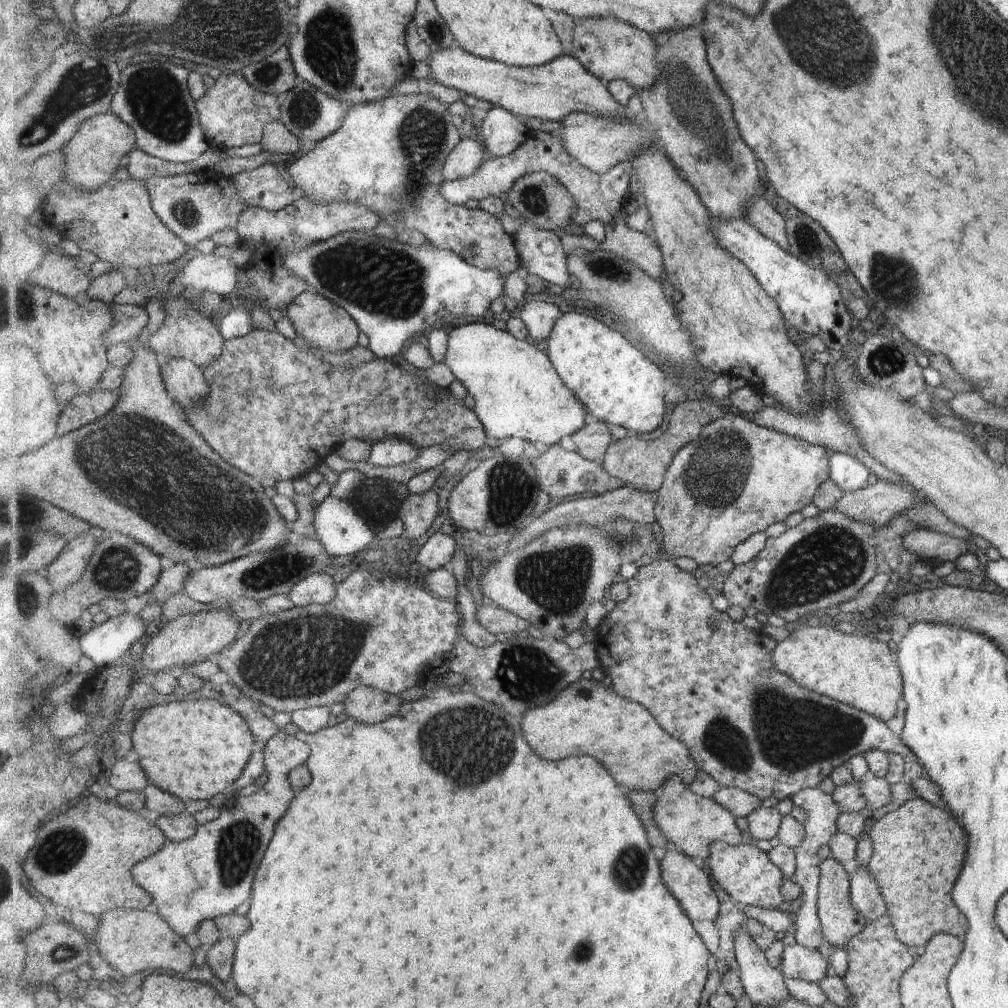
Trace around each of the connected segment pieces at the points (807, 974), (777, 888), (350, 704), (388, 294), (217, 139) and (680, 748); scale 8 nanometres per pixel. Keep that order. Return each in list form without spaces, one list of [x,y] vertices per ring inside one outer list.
[[[798,942],[786,945],[781,972],[785,977],[818,983],[829,973],[829,964],[824,953],[805,948]]]
[[[719,841],[712,844],[710,849],[708,866],[711,876],[742,906],[777,909],[784,900],[798,900],[801,892],[799,885],[794,879],[785,879],[782,868],[756,845],[744,844],[734,847]]]
[[[359,687],[350,692],[341,708],[359,723],[376,725],[397,716],[404,704],[400,695],[387,694],[373,687]]]
[[[352,230],[348,233],[341,233],[337,236],[331,237],[328,241],[321,241],[317,244],[311,245],[298,253],[291,253],[285,260],[285,266],[290,270],[292,275],[297,278],[303,279],[306,283],[309,283],[314,291],[326,296],[330,301],[333,301],[336,305],[347,309],[347,312],[351,313],[355,322],[359,325],[362,332],[369,338],[369,348],[378,356],[379,359],[391,359],[395,355],[403,352],[403,344],[407,344],[415,334],[419,332],[427,332],[431,330],[445,314],[457,314],[457,316],[485,316],[489,306],[493,304],[493,300],[502,298],[506,292],[506,276],[501,271],[483,270],[473,266],[471,263],[463,260],[456,252],[441,250],[433,245],[427,245],[422,247],[411,248],[411,246],[405,246],[401,242],[391,242],[391,240],[385,240],[380,238],[373,231],[358,231]]]
[[[238,73],[221,74],[202,99],[196,101],[200,125],[208,143],[217,150],[236,149],[262,142],[266,126],[282,120],[282,97],[259,92]]]
[[[579,678],[571,686],[564,688],[558,698],[551,704],[544,704],[545,708],[537,707],[523,713],[523,730],[527,740],[531,740],[531,746],[539,756],[545,760],[561,760],[569,756],[595,756],[601,764],[607,764],[611,768],[611,774],[619,784],[625,784],[629,788],[656,793],[665,780],[671,775],[677,775],[688,787],[698,775],[698,766],[690,755],[686,744],[671,736],[658,720],[655,720],[648,708],[641,704],[625,700],[611,687],[604,686],[601,681]]]

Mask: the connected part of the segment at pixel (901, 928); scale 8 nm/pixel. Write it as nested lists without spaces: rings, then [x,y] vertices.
[[[915,796],[904,801],[894,811],[884,814],[879,820],[868,822],[867,828],[868,838],[872,844],[867,870],[878,886],[895,938],[907,948],[917,946],[917,949],[923,948],[925,943],[937,933],[950,934],[962,942],[967,930],[967,922],[963,914],[955,910],[949,898],[949,890],[957,878],[965,850],[965,834],[955,824],[955,820],[949,818],[949,814],[945,814],[943,810],[937,810]]]

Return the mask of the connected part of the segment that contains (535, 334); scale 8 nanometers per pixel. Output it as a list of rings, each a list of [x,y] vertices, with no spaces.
[[[529,301],[520,312],[521,320],[525,322],[530,332],[529,335],[536,342],[547,341],[557,320],[563,315],[563,310],[559,310],[554,304],[543,301]]]

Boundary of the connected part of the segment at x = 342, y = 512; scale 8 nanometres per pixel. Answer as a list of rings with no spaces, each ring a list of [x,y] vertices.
[[[328,495],[313,512],[315,513],[313,518],[315,532],[330,556],[337,561],[351,557],[359,558],[369,548],[369,544],[377,538],[375,531],[358,514],[349,500],[337,499]]]

